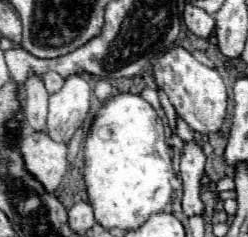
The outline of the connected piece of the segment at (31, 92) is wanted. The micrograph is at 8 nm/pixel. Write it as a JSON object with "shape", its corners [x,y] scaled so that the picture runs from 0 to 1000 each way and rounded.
{"shape":[[[121,308],[97,359],[97,485],[105,519],[129,553],[177,553],[185,544],[185,485],[194,485],[194,384],[177,367],[169,325],[145,308]]]}

